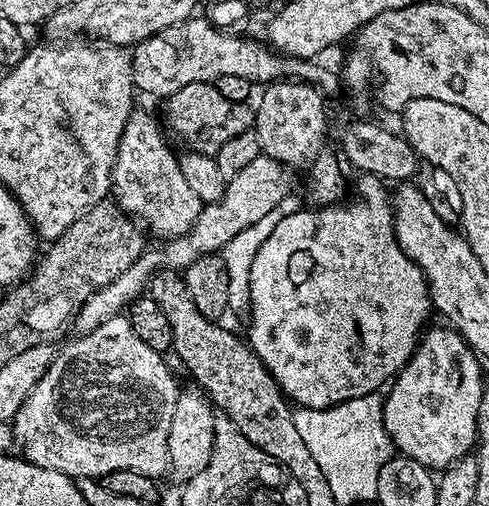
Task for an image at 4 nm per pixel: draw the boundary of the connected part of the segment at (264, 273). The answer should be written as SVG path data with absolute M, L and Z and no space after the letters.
M361 174L359 180L361 180L361 183L358 184L357 190L362 194L363 197L365 197L365 202L349 202L346 204L346 206L341 206L342 204L325 204L320 208L313 208L317 210L302 208L295 211L291 215L287 215L286 218L279 220L279 222L275 224L275 228L267 236L267 238L263 240L263 244L259 248L259 252L251 264L251 276L249 277L249 284L247 287L247 306L248 309L253 309L253 323L251 323L249 326L249 336L247 335L248 345L251 347L252 351L261 358L262 364L264 364L266 369L270 371L274 380L277 381L282 395L288 396L289 398L290 396L293 397L294 400L298 402L296 405L301 408L323 410L326 406L337 406L341 402L346 402L352 398L358 398L364 394L371 394L380 391L382 389L380 386L383 385L389 377L390 381L394 375L400 372L400 370L405 367L405 364L408 362L411 355L413 355L414 350L417 349L419 335L422 333L423 327L426 325L426 323L424 324L425 317L427 317L428 314L431 314L431 299L429 297L429 287L425 284L425 273L420 270L420 268L415 265L412 260L405 255L405 253L401 251L401 245L397 243L397 235L393 233L393 212L391 209L391 198L388 193L385 195L385 190L383 187L381 187L384 186L382 179L375 177L374 174Z

